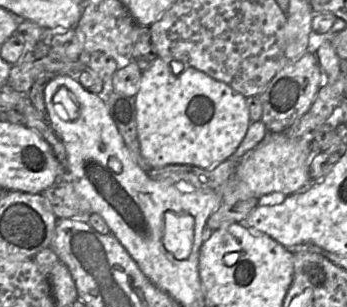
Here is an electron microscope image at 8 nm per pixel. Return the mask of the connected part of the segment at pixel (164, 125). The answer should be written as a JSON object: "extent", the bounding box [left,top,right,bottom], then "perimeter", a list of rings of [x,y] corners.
{"extent":[134,56,251,169],"perimeter":[[[158,56],[142,72],[139,89],[134,98],[140,153],[151,169],[168,165],[212,168],[235,153],[251,123],[245,96],[226,83],[215,80],[179,60],[164,60]]]}

